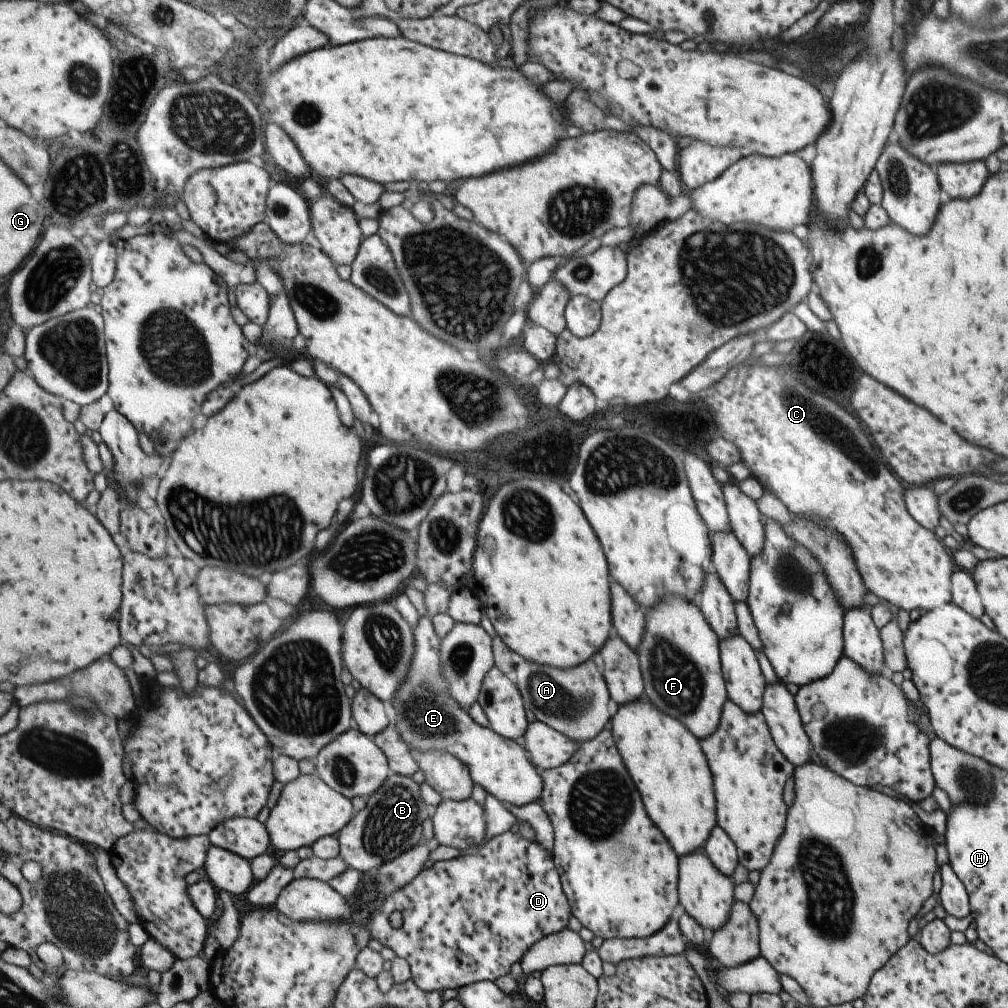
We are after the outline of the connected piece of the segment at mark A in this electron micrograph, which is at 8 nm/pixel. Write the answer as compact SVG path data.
M521 658L513 678L522 691L526 709L532 711L536 720L547 723L579 744L598 737L612 720L609 704L613 698L609 683L605 674L599 672L595 660L564 669Z

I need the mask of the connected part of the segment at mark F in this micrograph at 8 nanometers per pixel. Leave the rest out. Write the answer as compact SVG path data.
M665 595L652 607L644 609L645 632L637 645L638 662L641 664L642 681L645 683L643 697L651 701L659 710L667 714L675 714L675 718L683 718L695 738L705 738L718 726L720 710L725 699L725 681L722 677L718 653L718 638L710 624L703 618L695 601L683 595Z

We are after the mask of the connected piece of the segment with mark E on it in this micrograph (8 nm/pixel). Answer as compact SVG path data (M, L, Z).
M423 615L414 626L415 652L411 659L410 669L406 679L402 682L399 690L392 700L393 724L401 733L401 738L408 742L412 750L427 753L431 751L445 751L455 755L464 762L470 770L475 784L481 786L489 795L493 795L501 802L508 805L525 806L528 803L539 802L544 789L544 778L534 762L527 754L527 750L521 741L505 738L497 734L493 729L477 724L467 709L450 693L449 681L442 673L442 640L436 631L433 619Z

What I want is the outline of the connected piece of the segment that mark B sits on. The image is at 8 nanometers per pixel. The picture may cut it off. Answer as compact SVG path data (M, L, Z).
M392 773L382 788L367 799L367 805L339 833L340 855L349 868L371 873L424 842L421 828L429 816L429 806L421 796L421 786L413 778Z

